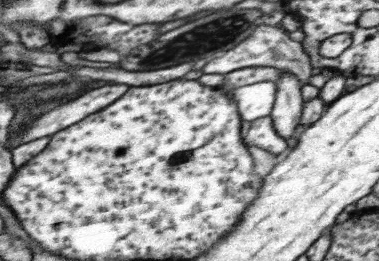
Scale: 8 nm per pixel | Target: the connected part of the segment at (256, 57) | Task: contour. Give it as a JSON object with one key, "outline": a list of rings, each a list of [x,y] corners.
{"outline":[[[257,24],[256,28],[235,47],[228,47],[218,58],[209,56],[206,65],[202,67],[202,74],[208,73],[225,75],[236,69],[244,67],[274,67],[276,70],[292,72],[301,82],[301,85],[308,84],[312,68],[309,66],[308,55],[303,51],[301,43],[290,40],[287,31],[279,25],[271,26]]]}

